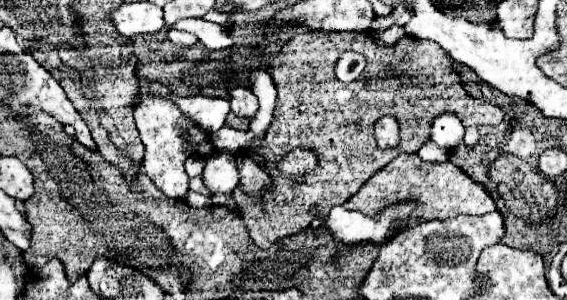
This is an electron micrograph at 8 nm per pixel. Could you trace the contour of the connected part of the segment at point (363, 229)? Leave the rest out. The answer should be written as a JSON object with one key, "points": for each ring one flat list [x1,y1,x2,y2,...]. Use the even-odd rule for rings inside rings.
{"points":[[413,201,393,203,375,213,373,219,361,211,347,211,345,207,333,207,329,213,329,231,335,239,345,243,369,239,375,247,381,247,389,241,389,235,395,233,397,223,409,217,417,209]]}

